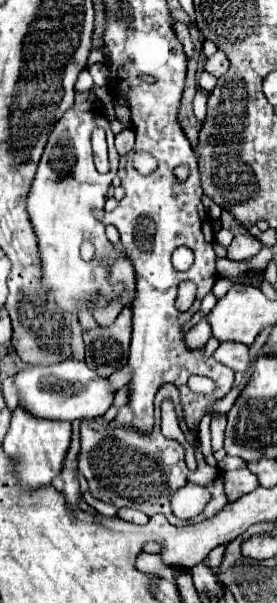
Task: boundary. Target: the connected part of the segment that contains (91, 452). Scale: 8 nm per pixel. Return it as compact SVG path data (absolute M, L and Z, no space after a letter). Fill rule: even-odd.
M164 384L164 390L156 394L156 426L152 434L140 434L128 426L118 426L114 422L100 426L94 420L82 420L80 426L80 454L78 454L78 470L90 484L90 492L94 498L100 498L102 502L114 504L116 508L132 506L136 510L142 510L144 514L152 516L162 512L174 526L186 526L186 524L198 524L202 520L210 520L210 516L216 516L226 504L226 494L222 484L218 484L218 470L210 468L204 462L204 456L198 454L198 470L188 470L184 462L184 450L178 440L168 440L160 432L160 412L158 404L164 400L164 396L172 398L178 406L180 392L174 384ZM188 482L210 486L212 500L208 502L208 508L204 508L202 514L190 520L180 520L172 514L170 500L172 494L178 492Z

